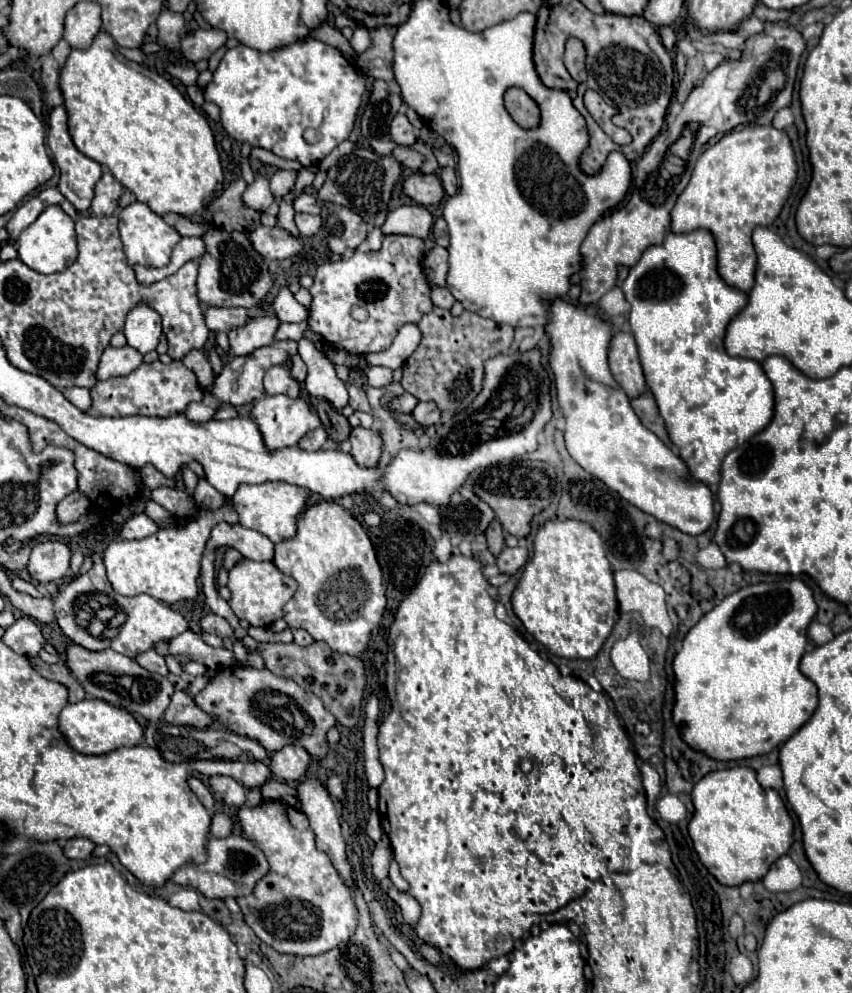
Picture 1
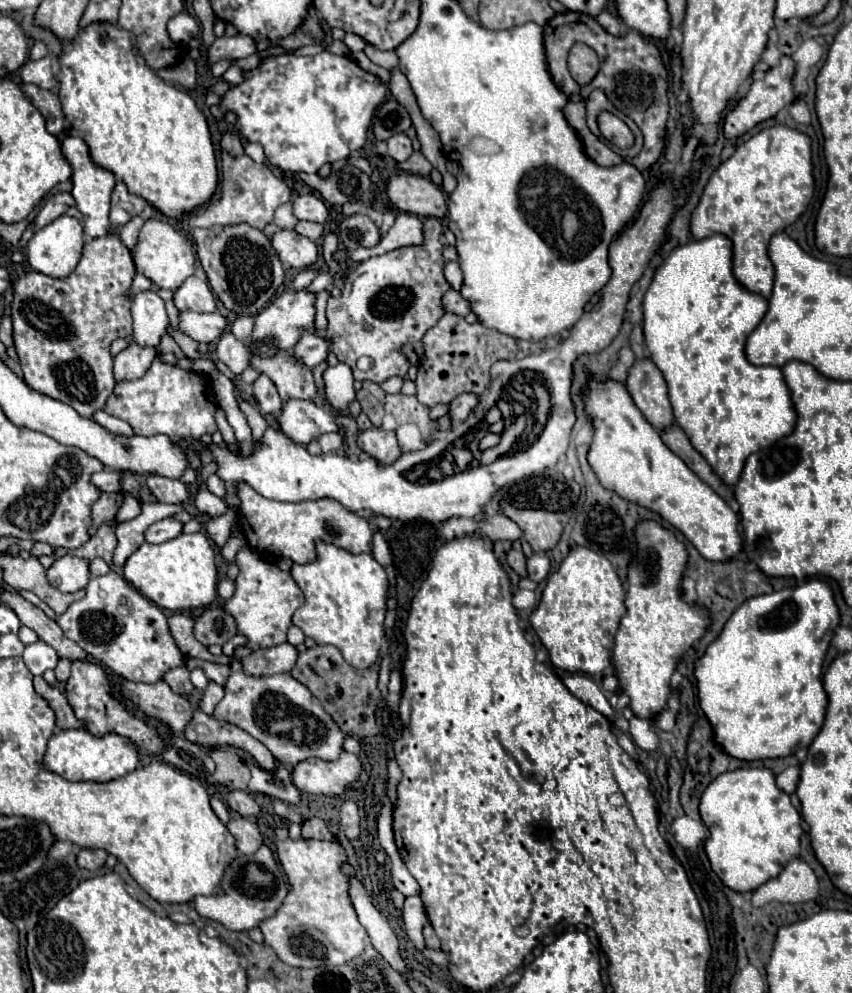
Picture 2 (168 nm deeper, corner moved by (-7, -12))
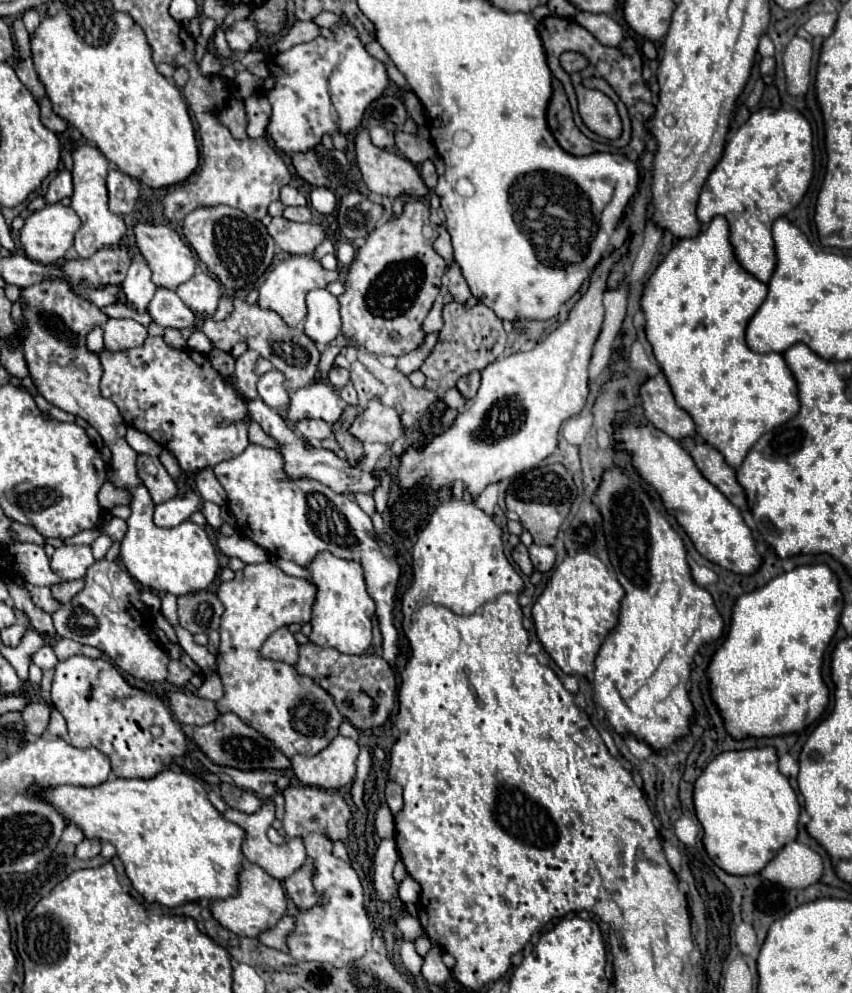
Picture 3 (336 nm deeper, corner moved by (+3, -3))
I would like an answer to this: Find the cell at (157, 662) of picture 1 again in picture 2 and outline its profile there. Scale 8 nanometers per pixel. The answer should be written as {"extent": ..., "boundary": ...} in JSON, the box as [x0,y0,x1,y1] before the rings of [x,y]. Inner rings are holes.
{"extent":[163,666,193,694],"boundary":[[[179,666],[179,668],[171,668],[163,674],[163,680],[169,684],[169,688],[175,692],[175,694],[191,694],[193,690],[193,684],[189,680],[189,670],[185,666]]]}

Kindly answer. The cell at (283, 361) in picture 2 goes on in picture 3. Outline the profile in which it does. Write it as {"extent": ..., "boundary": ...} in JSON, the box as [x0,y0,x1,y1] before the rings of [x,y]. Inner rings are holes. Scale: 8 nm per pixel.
{"extent":[201,297,321,393],"boundary":[[[235,297],[233,301],[235,301],[235,309],[227,319],[223,319],[223,321],[205,319],[201,325],[201,331],[211,339],[213,347],[231,351],[231,347],[235,343],[247,341],[249,349],[259,351],[263,359],[271,361],[273,367],[285,375],[285,387],[289,389],[289,393],[309,385],[311,379],[315,377],[319,357],[321,357],[315,341],[311,341],[303,333],[303,329],[289,327],[275,311],[259,307],[259,303],[247,303],[247,299],[241,299],[241,297]]]}

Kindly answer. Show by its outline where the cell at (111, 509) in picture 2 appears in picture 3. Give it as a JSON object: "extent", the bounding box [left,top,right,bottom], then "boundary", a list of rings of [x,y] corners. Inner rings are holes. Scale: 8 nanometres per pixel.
{"extent":[99,481,131,511],"boundary":[[[107,481],[105,487],[101,487],[99,499],[101,499],[101,507],[105,511],[109,511],[115,505],[129,505],[131,503],[131,493],[127,489],[117,487],[117,485],[113,485],[113,483]]]}

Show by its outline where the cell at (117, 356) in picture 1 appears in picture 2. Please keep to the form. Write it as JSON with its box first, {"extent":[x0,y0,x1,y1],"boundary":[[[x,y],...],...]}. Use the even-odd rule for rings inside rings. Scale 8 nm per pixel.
{"extent":[115,340,157,382],"boundary":[[[131,340],[131,346],[115,356],[115,382],[141,378],[155,358],[157,358],[155,348],[139,348]]]}

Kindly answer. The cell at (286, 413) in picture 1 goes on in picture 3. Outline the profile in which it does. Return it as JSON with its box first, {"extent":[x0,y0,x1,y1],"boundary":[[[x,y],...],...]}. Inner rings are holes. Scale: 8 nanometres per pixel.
{"extent":[289,383,343,423],"boundary":[[[313,383],[301,387],[291,393],[289,419],[323,419],[327,423],[335,423],[343,413],[343,405],[339,407],[339,395],[335,387],[329,383]]]}

